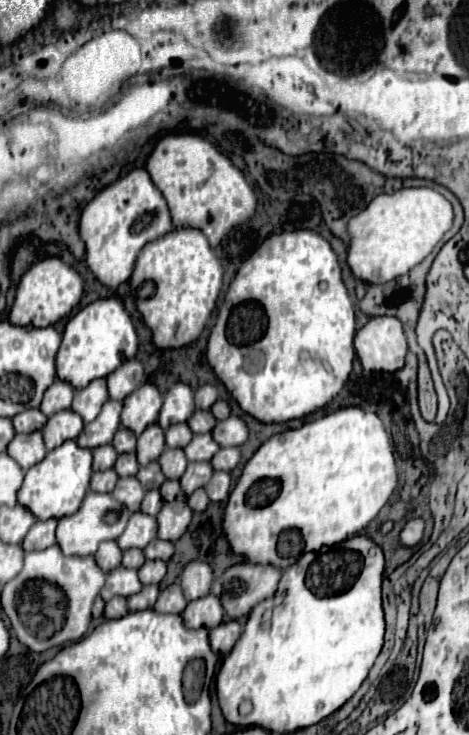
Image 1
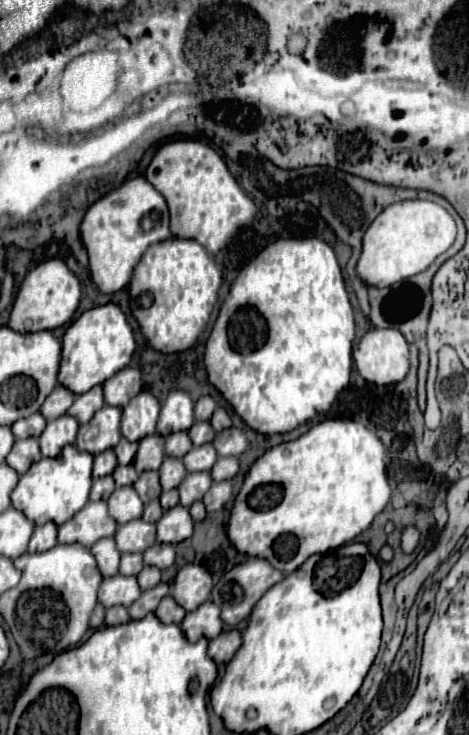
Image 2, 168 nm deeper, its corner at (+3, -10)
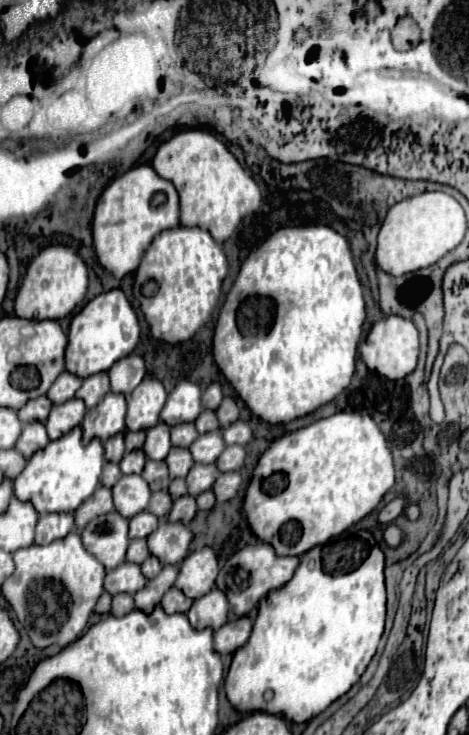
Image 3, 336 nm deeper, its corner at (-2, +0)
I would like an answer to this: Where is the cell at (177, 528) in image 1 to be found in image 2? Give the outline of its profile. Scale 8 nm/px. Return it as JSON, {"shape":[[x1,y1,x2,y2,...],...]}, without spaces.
{"shape":[[175,506,157,522,157,542,177,544,189,538,193,532,193,520,187,508]]}

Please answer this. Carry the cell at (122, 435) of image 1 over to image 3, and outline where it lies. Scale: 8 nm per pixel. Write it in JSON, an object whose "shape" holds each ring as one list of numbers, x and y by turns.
{"shape":[[140,430,140,432,126,432,126,452,132,452,136,448,142,448,144,440,146,440,146,432]]}

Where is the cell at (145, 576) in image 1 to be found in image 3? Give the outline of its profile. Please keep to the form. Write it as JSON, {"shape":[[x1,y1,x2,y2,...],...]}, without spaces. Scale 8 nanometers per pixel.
{"shape":[[150,556,150,558,144,560,144,564,142,564,142,572,144,572,144,576,146,576,148,580,150,580,150,578,156,578,160,570,162,570,162,564,160,564,160,560,156,560,156,556]]}

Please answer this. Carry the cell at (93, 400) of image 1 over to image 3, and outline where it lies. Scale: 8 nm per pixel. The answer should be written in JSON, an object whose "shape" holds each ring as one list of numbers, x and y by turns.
{"shape":[[100,372,100,374,90,376,88,380,82,382,80,392,76,392,76,398,82,398,84,404,86,404,86,408,94,408,108,392,110,392,108,374]]}

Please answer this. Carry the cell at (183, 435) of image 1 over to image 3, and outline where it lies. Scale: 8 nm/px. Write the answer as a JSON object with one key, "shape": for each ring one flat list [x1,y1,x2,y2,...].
{"shape":[[178,424,178,426,172,426,172,444,174,446,188,448,196,438,198,438,198,432,196,432,194,424]]}

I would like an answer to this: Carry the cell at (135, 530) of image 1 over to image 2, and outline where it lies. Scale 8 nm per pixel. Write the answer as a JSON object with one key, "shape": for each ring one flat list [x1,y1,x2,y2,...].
{"shape":[[131,520,117,528,115,542,119,552,145,552,155,544,155,524]]}

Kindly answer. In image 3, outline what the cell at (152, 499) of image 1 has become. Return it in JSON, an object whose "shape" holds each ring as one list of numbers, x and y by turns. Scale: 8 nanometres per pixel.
{"shape":[[154,492,152,498,150,498,150,504,148,504,148,512,156,514,158,518,166,518,168,512,172,508,172,498,168,492]]}

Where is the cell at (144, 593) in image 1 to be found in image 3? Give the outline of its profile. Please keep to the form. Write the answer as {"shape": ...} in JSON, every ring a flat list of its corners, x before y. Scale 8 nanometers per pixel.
{"shape":[[164,566,156,578,148,580,146,586,134,594,136,608,142,612,152,612,152,608,160,604,164,592,172,588,176,576,178,576,178,566]]}

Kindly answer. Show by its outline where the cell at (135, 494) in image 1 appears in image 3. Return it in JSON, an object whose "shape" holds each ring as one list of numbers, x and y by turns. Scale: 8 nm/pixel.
{"shape":[[138,474,122,476,112,488,112,492,114,492,114,508,124,518,132,518,138,512,146,510,150,500,150,488,146,480]]}

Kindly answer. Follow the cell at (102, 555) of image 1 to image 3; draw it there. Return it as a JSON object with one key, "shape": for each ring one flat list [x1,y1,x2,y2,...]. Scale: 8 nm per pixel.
{"shape":[[118,512,94,518,82,532,82,542,104,566,112,570,126,560,128,520]]}

